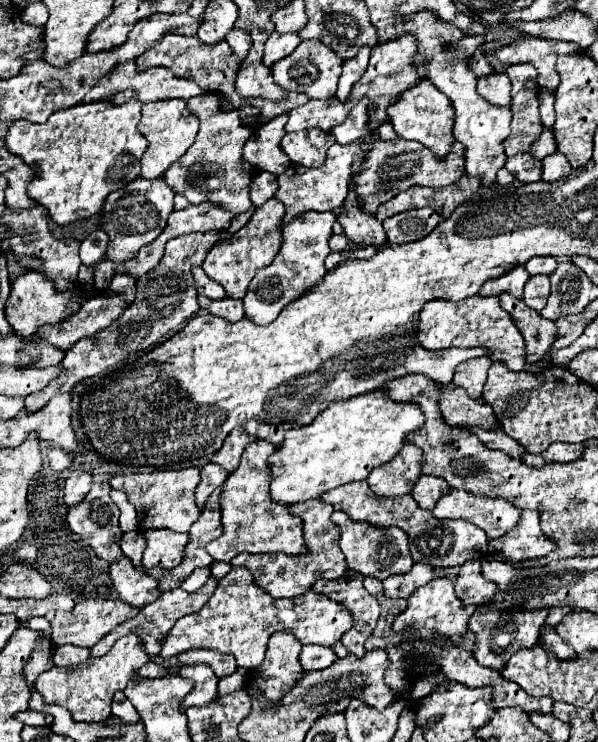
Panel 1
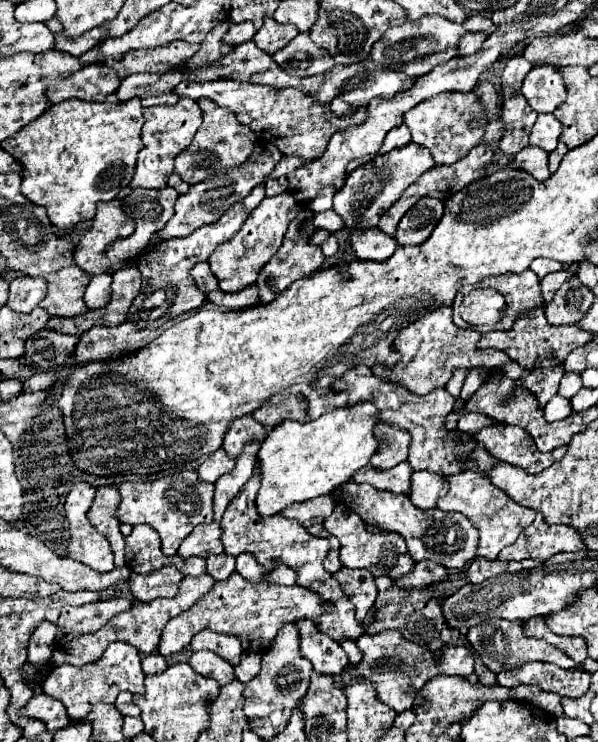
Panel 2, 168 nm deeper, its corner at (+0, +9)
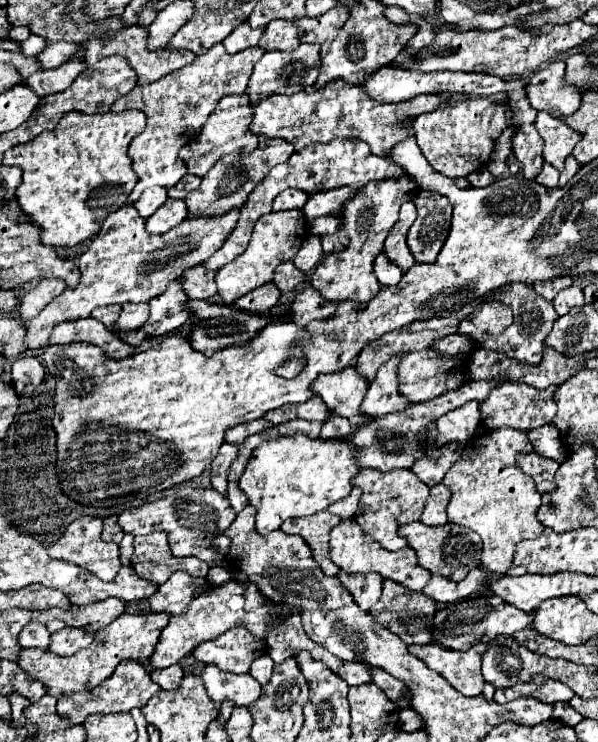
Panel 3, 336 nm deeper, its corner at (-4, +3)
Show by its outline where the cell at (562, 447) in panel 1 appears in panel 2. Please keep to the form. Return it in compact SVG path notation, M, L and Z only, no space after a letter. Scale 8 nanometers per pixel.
M498 425L498 427L486 427L474 435L476 441L480 441L496 459L512 463L528 473L540 473L546 467L550 467L554 461L562 459L568 447L560 447L550 453L542 453L534 447L532 437L512 425Z

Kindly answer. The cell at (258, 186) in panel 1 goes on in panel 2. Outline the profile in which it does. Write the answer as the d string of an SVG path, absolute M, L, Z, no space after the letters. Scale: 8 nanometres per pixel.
M278 177L278 179L268 179L266 181L266 195L274 197L288 191L288 179L286 177Z

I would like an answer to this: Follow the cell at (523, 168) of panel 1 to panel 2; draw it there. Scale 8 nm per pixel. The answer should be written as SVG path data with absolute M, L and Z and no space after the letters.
M526 147L520 153L514 155L514 165L526 173L530 173L534 179L544 181L550 177L548 169L548 153L540 147Z

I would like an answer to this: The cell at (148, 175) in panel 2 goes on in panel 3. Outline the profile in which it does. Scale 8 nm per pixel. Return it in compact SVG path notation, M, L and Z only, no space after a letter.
M160 187L158 191L144 191L144 193L140 195L140 199L134 203L134 207L136 207L136 211L140 213L140 217L146 219L146 217L150 217L166 199L168 199L166 189Z

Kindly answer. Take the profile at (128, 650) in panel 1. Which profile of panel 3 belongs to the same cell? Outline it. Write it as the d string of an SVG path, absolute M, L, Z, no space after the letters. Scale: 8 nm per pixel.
M122 661L116 671L112 673L112 677L104 679L98 687L94 687L92 691L84 691L84 693L64 693L58 697L58 713L62 717L68 717L72 723L84 723L88 715L92 713L126 713L132 707L144 707L148 703L148 699L160 691L160 685L156 685L148 671L138 663L138 661Z

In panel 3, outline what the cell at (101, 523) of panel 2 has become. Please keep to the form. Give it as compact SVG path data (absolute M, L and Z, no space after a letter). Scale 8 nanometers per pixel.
M108 515L104 517L104 531L102 531L102 539L104 541L112 541L116 545L120 545L124 537L124 531L120 529L120 525L116 525L116 515Z

